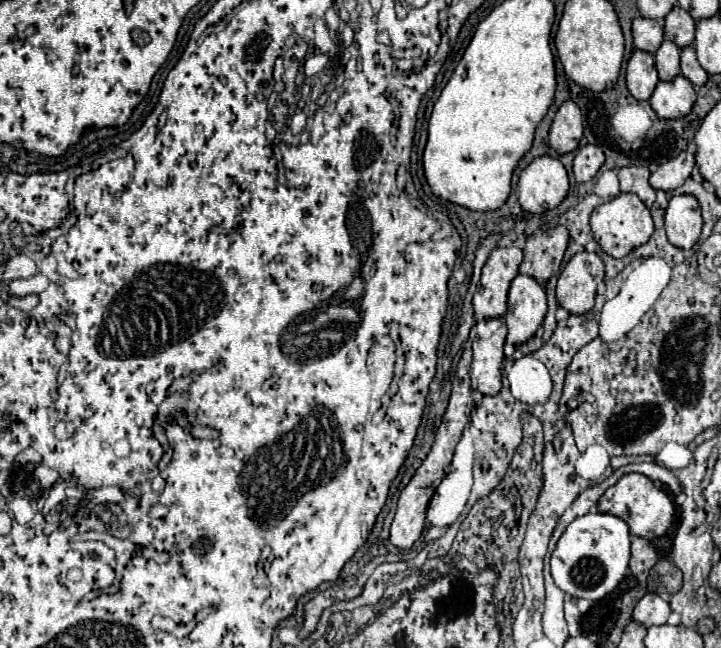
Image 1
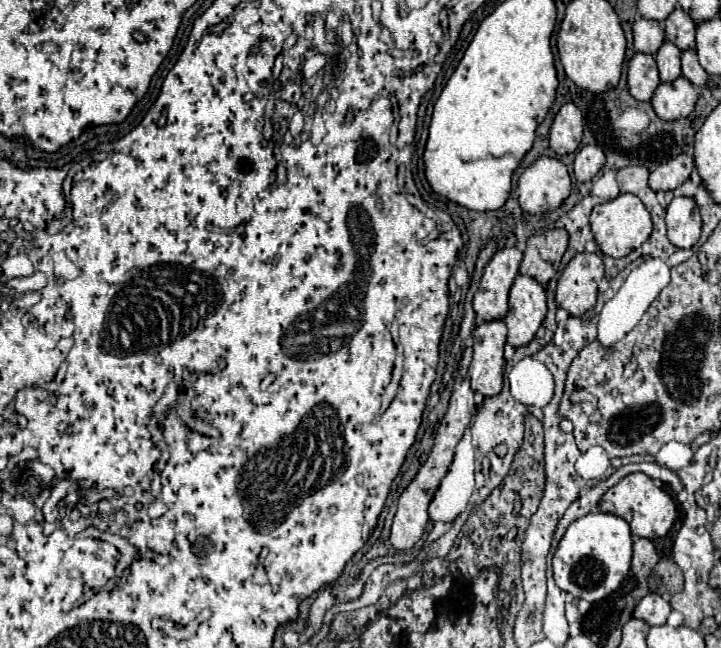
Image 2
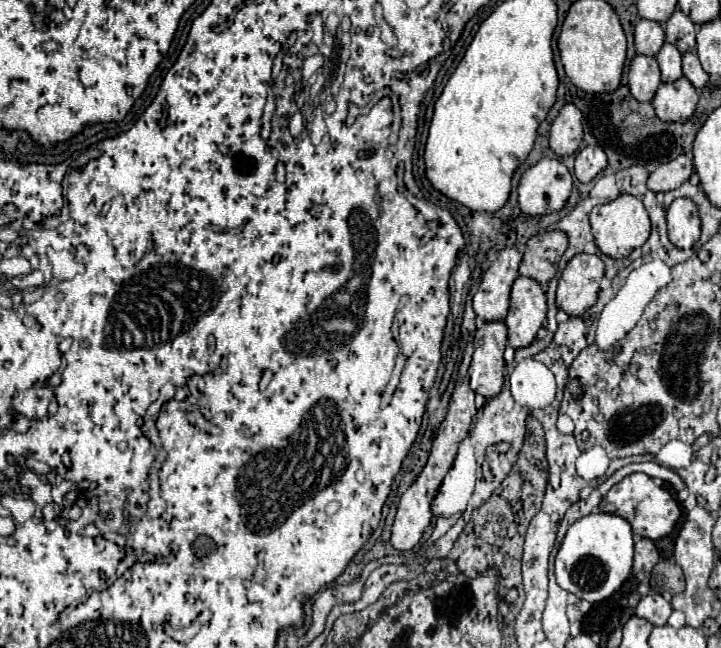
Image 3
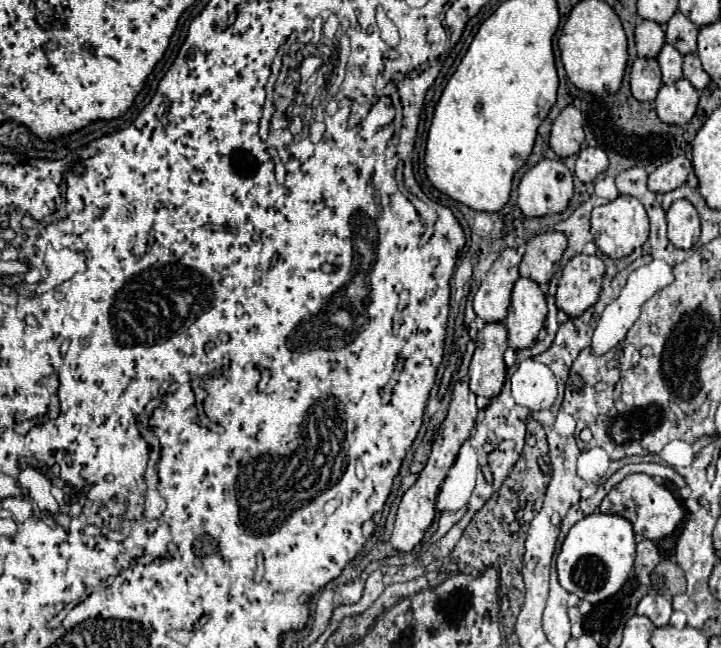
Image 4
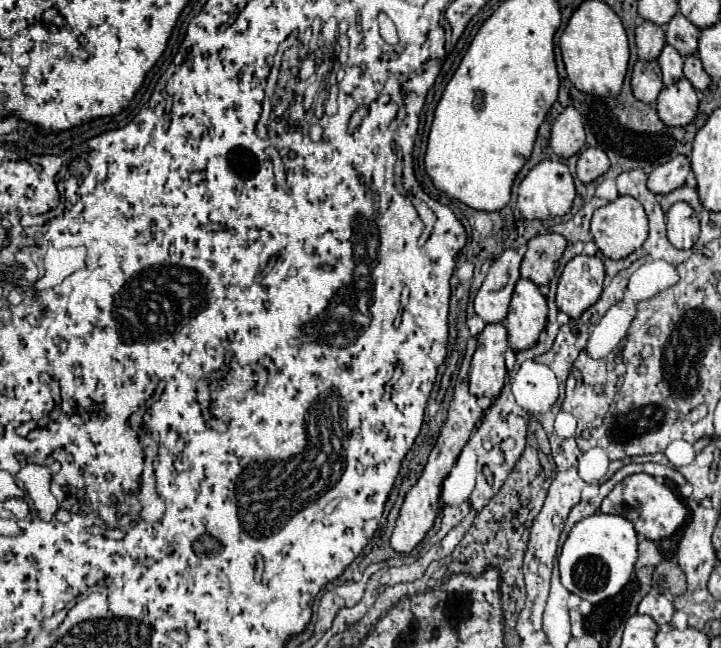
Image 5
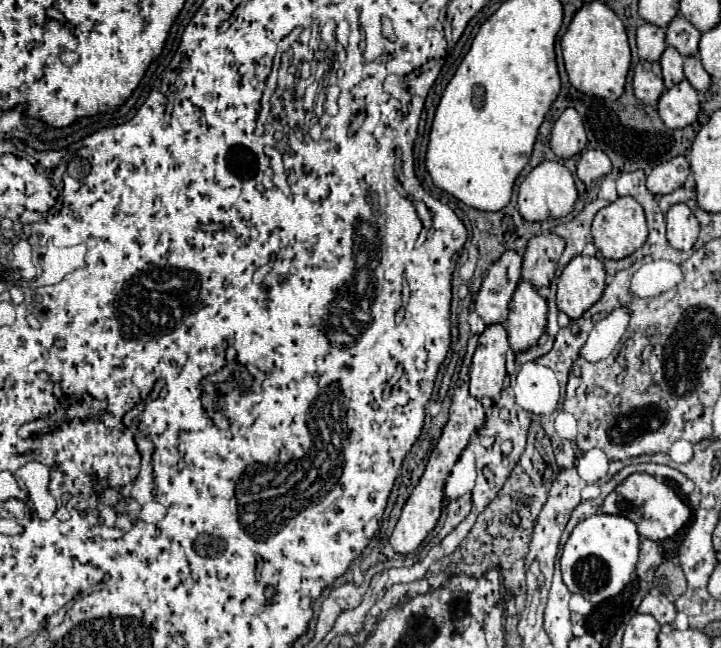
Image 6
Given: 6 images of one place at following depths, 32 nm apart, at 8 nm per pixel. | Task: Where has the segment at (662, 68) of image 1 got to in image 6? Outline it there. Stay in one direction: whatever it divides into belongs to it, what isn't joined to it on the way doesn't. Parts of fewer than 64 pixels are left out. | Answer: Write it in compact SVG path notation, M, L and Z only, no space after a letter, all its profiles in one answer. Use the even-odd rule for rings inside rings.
M666 46L664 54L660 58L660 66L662 66L662 74L664 74L666 88L676 86L684 78L682 64L684 64L684 58L678 54L678 50L672 48L672 46Z

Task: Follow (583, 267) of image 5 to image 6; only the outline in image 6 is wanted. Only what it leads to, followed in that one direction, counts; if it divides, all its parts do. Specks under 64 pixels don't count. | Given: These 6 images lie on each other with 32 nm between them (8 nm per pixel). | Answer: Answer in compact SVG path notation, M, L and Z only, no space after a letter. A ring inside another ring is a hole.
M596 256L572 258L560 280L556 304L558 310L568 314L572 320L580 318L592 304L596 304L604 292L604 264Z

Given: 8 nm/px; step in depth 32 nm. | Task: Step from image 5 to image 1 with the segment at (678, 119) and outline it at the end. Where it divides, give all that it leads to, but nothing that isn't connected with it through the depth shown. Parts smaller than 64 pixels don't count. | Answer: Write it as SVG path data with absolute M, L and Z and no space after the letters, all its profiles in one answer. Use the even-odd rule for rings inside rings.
M678 74L670 82L658 82L650 96L650 104L660 118L682 118L686 116L696 100L694 84Z

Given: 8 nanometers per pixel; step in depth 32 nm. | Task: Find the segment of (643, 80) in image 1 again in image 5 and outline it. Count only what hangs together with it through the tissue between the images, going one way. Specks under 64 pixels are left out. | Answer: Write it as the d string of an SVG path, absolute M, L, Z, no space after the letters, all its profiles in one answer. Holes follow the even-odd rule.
M638 60L632 68L632 92L638 100L652 104L664 88L662 72L656 60Z

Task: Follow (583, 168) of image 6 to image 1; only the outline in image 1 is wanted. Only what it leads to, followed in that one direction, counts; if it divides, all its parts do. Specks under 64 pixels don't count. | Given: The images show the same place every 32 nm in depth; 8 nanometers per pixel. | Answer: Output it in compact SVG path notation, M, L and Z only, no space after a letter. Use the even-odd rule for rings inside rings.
M582 146L576 152L574 164L572 164L572 172L576 182L588 182L596 176L596 172L600 170L600 166L604 164L604 154L598 146Z

